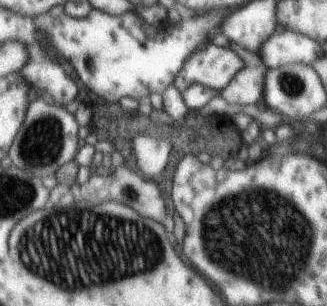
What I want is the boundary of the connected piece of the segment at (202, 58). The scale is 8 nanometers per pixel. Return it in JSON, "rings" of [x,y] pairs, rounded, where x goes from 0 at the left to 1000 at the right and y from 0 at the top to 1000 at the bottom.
{"rings":[[[624,144],[581,180],[557,232],[532,255],[529,278],[560,301],[587,275],[618,275],[673,307],[746,219],[746,199],[703,154]]]}

